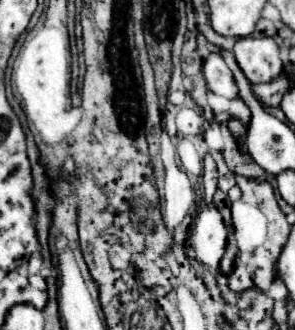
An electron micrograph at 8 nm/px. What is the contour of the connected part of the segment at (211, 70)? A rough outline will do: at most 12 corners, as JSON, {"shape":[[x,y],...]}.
{"shape":[[219,54],[203,62],[213,94],[239,96],[233,72]]}

